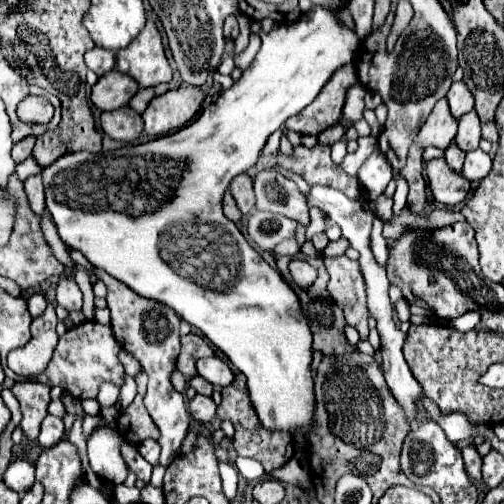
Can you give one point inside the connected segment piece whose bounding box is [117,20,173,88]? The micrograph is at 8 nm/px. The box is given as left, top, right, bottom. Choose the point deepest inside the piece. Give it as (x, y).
(144, 59)

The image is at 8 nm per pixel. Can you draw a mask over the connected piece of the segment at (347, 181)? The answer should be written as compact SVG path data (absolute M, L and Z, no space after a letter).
M315 144L313 148L295 146L293 156L285 156L279 152L277 164L303 176L305 182L311 186L325 184L341 190L349 198L361 198L361 188L357 184L357 178L347 176L343 168L333 164L331 148L325 144Z

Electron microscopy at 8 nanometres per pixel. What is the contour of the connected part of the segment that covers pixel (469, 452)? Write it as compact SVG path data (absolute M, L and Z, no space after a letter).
M465 446L463 450L463 460L465 460L465 470L471 478L481 478L481 464L483 464L483 458L479 456L477 448L475 446Z

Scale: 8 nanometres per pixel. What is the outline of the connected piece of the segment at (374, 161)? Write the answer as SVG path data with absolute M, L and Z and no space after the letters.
M375 150L367 158L367 162L359 168L359 184L361 184L367 200L375 200L377 196L381 196L385 192L387 184L391 182L391 178L393 178L391 166L379 150Z

